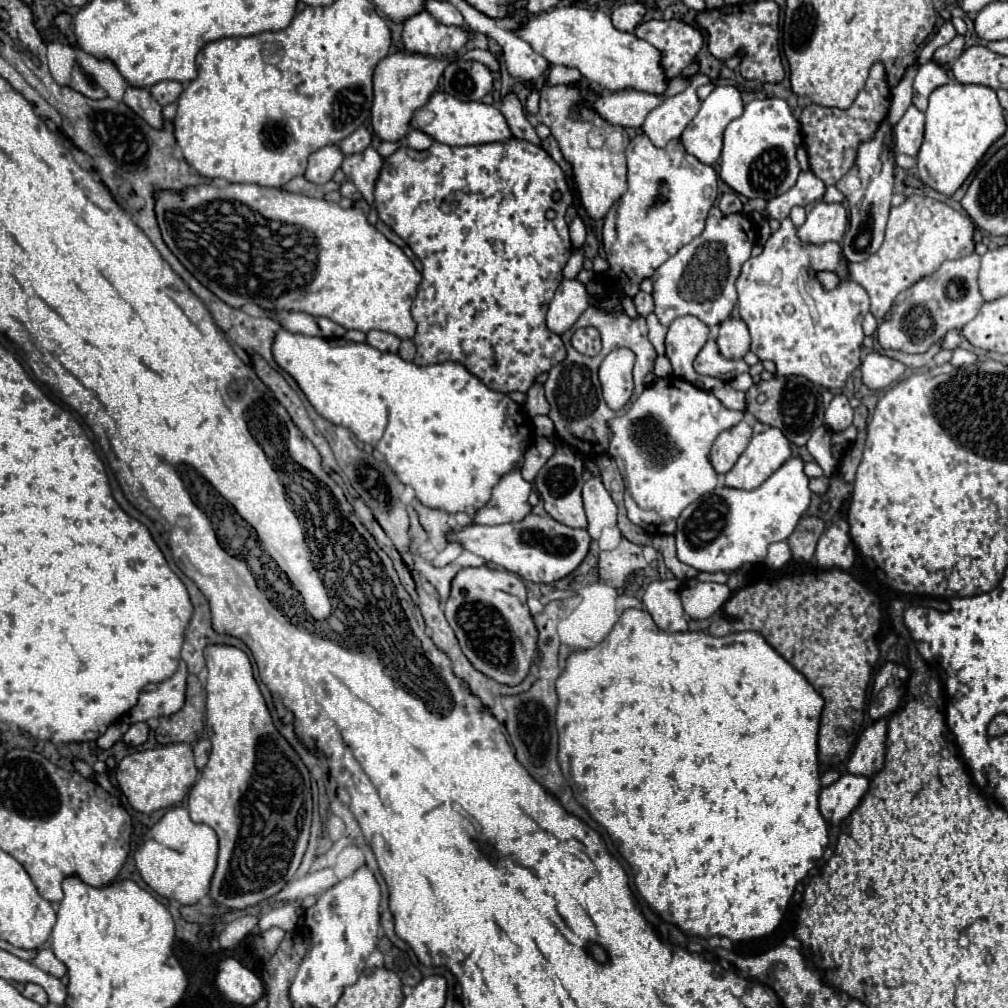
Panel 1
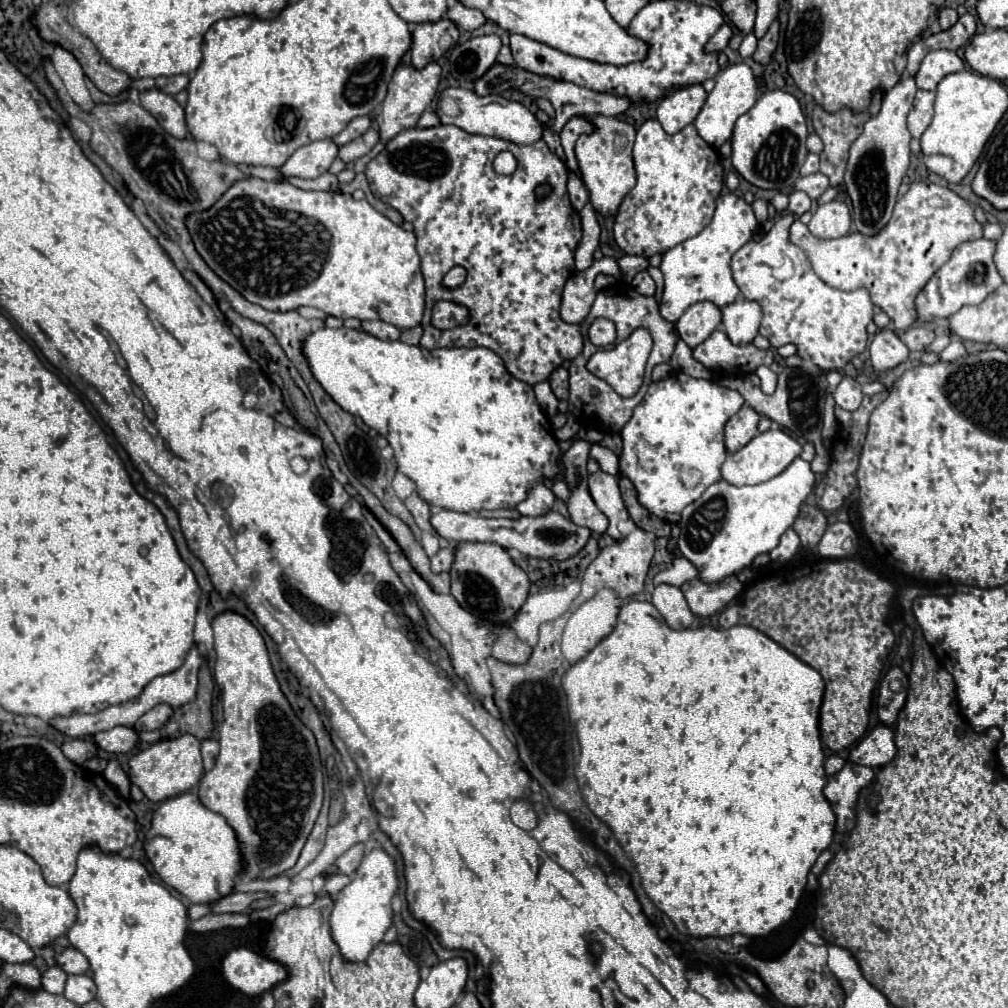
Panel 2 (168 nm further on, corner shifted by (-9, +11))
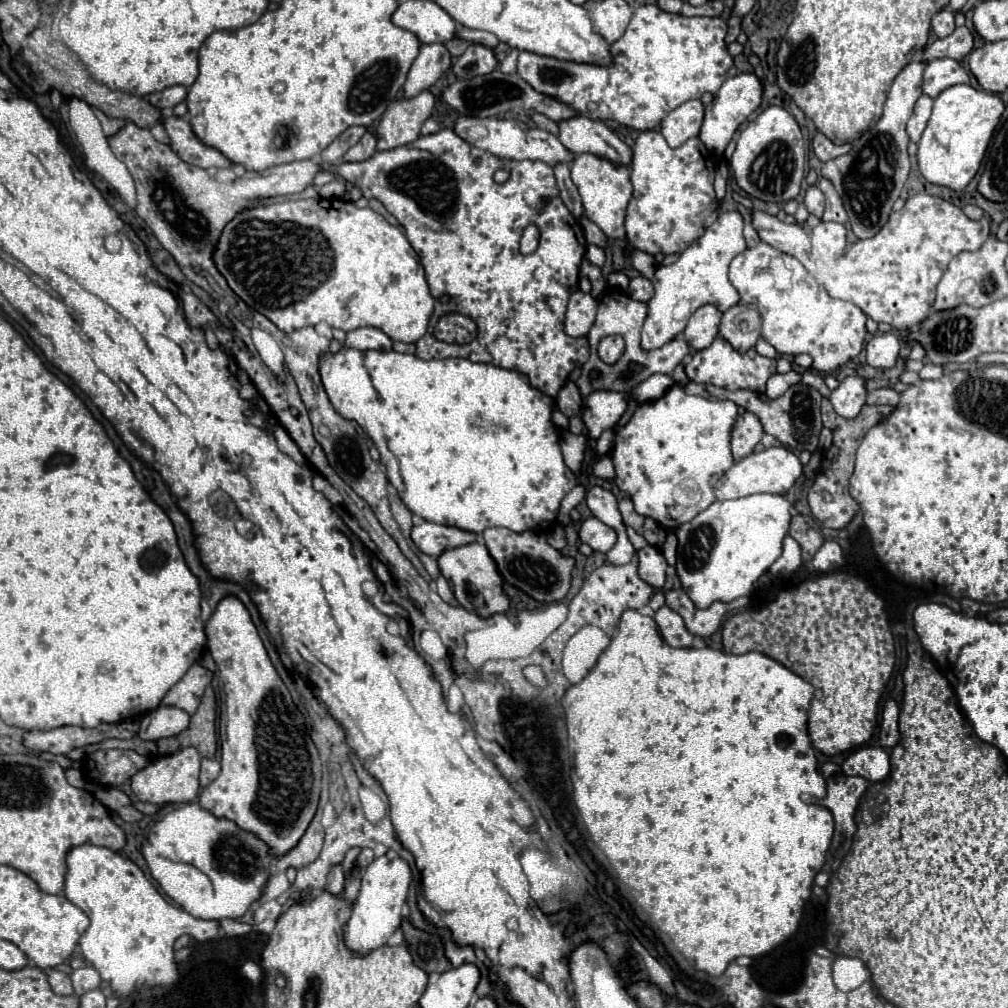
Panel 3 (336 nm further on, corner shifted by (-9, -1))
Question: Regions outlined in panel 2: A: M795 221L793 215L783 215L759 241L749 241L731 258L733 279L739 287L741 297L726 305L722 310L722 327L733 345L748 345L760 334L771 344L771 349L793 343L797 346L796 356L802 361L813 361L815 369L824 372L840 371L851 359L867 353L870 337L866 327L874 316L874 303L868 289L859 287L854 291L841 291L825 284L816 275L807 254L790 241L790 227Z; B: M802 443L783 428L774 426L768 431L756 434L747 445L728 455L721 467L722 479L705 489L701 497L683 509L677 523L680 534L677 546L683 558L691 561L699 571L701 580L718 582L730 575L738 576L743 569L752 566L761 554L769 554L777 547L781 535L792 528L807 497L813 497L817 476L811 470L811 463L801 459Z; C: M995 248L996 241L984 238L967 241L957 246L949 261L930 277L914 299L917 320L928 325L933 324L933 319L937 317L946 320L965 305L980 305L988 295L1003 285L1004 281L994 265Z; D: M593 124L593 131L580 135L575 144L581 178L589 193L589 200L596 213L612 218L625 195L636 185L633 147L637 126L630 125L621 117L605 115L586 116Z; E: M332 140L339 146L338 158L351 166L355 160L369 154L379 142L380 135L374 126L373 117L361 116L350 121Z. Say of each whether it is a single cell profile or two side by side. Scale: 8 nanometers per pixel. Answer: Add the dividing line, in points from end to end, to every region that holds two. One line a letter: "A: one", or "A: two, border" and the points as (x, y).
A: two, border (741, 297), (754, 300), (760, 306), (759, 333)
B: two, border (800, 456), (797, 456), (782, 471), (756, 484), (731, 484), (722, 478)
C: one
D: one
E: two, border (374, 126), (370, 127), (361, 136), (339, 146)

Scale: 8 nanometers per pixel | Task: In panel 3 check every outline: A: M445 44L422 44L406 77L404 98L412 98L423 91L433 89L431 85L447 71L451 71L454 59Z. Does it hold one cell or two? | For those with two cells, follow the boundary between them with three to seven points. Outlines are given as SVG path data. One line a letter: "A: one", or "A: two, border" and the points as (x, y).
A: one

